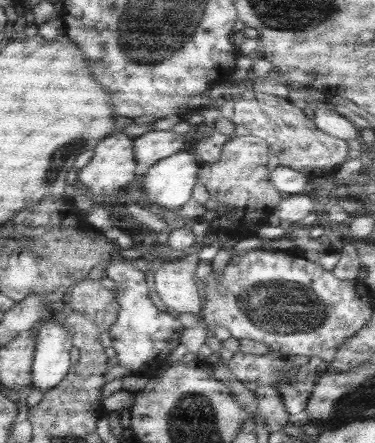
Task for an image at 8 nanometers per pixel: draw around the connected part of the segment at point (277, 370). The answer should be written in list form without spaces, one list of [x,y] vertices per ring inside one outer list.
[[[238,351],[226,363],[226,366],[234,374],[234,378],[240,382],[256,382],[258,386],[281,387],[288,405],[289,415],[296,415],[306,409],[311,392],[315,387],[314,384],[317,383],[316,378],[320,376],[320,374],[316,374],[316,368],[323,368],[323,366],[318,366],[320,362],[322,360],[319,357],[311,357],[306,366],[292,367],[290,363],[286,362],[286,358],[274,354],[272,351],[265,355],[245,354]]]

